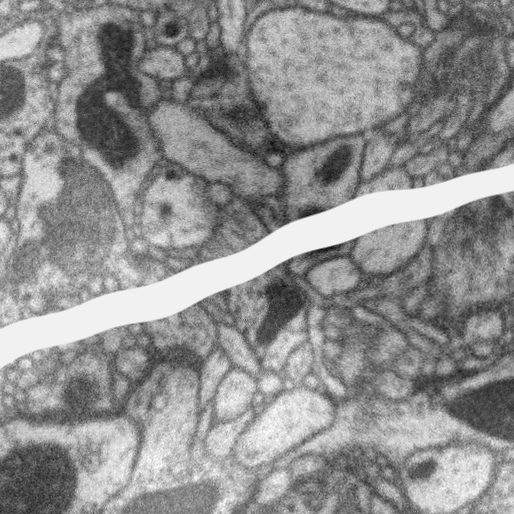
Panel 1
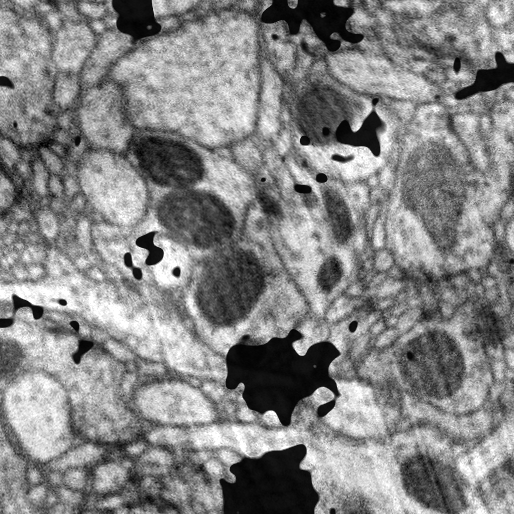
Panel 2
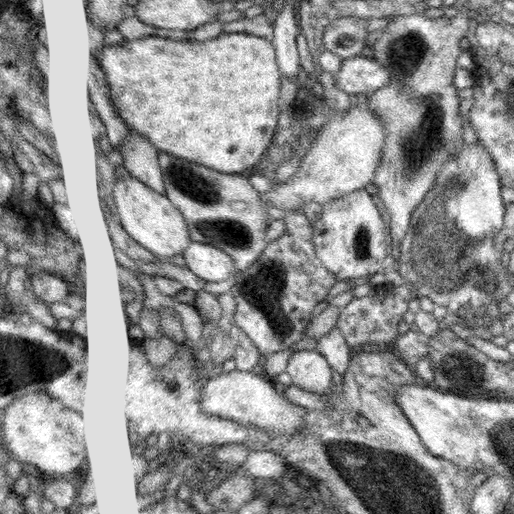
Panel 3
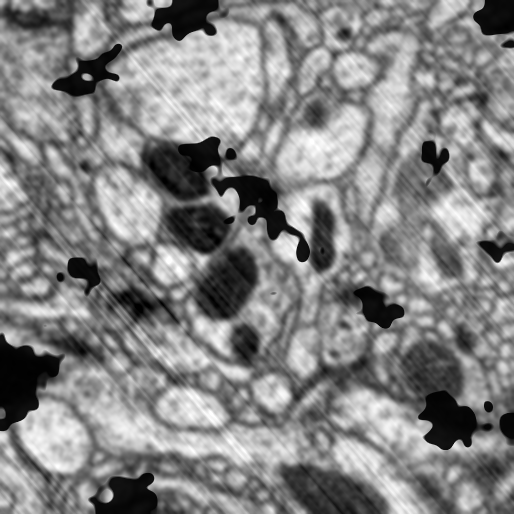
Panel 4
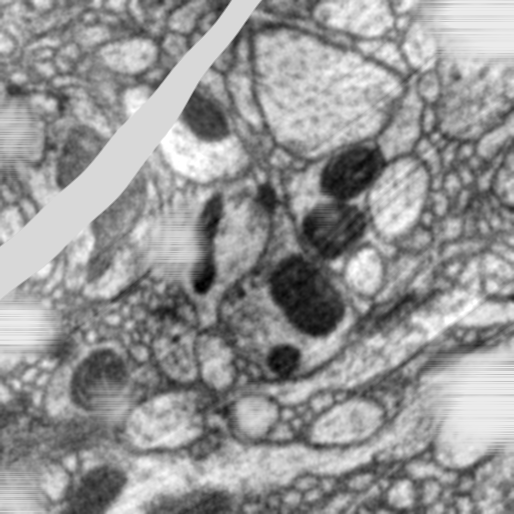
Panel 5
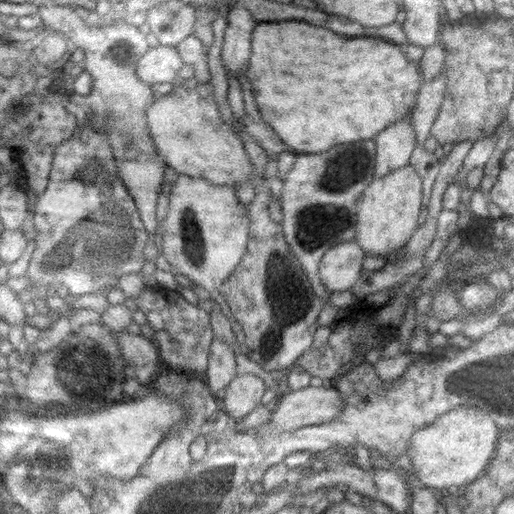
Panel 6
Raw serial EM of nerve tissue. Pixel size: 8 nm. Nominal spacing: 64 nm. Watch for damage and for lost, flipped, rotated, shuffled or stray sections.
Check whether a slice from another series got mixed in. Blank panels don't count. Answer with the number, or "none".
none

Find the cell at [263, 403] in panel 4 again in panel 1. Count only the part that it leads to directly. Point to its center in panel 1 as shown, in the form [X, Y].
[235, 393]

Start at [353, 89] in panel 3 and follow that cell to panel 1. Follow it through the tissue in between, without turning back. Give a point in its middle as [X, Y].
[166, 63]

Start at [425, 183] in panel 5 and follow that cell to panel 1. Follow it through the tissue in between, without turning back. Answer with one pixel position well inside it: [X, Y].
[391, 237]

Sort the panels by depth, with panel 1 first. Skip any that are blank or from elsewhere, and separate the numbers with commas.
1, 3, 6, 4, 5, 2

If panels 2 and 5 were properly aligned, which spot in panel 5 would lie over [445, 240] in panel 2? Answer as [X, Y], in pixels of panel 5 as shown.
[105, 258]

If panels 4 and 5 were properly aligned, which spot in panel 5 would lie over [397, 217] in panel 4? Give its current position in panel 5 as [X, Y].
[138, 225]

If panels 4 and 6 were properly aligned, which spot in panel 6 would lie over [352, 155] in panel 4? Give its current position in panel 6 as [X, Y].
[157, 147]

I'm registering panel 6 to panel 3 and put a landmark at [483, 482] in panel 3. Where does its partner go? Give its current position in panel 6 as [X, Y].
[89, 501]

